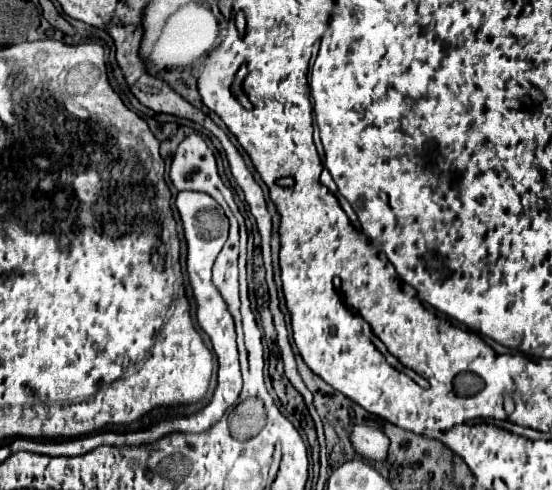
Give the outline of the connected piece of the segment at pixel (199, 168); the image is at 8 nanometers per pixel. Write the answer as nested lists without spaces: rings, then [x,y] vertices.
[[[192,133],[178,145],[172,165],[170,181],[178,191],[202,191],[208,195],[222,195],[216,187],[222,183],[216,158],[207,139],[199,133]]]

